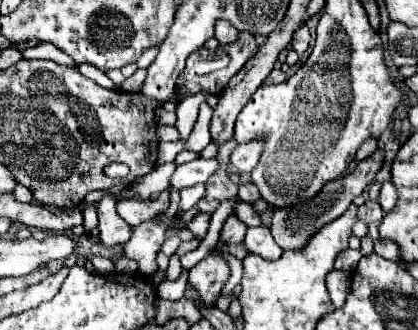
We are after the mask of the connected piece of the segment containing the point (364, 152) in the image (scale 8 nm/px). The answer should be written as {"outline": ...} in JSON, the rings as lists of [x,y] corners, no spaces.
{"outline":[[[370,139],[370,141],[366,141],[360,149],[358,149],[358,153],[356,153],[356,157],[354,157],[354,161],[356,163],[360,163],[360,161],[364,161],[364,159],[368,159],[372,153],[376,151],[376,139]]]}

